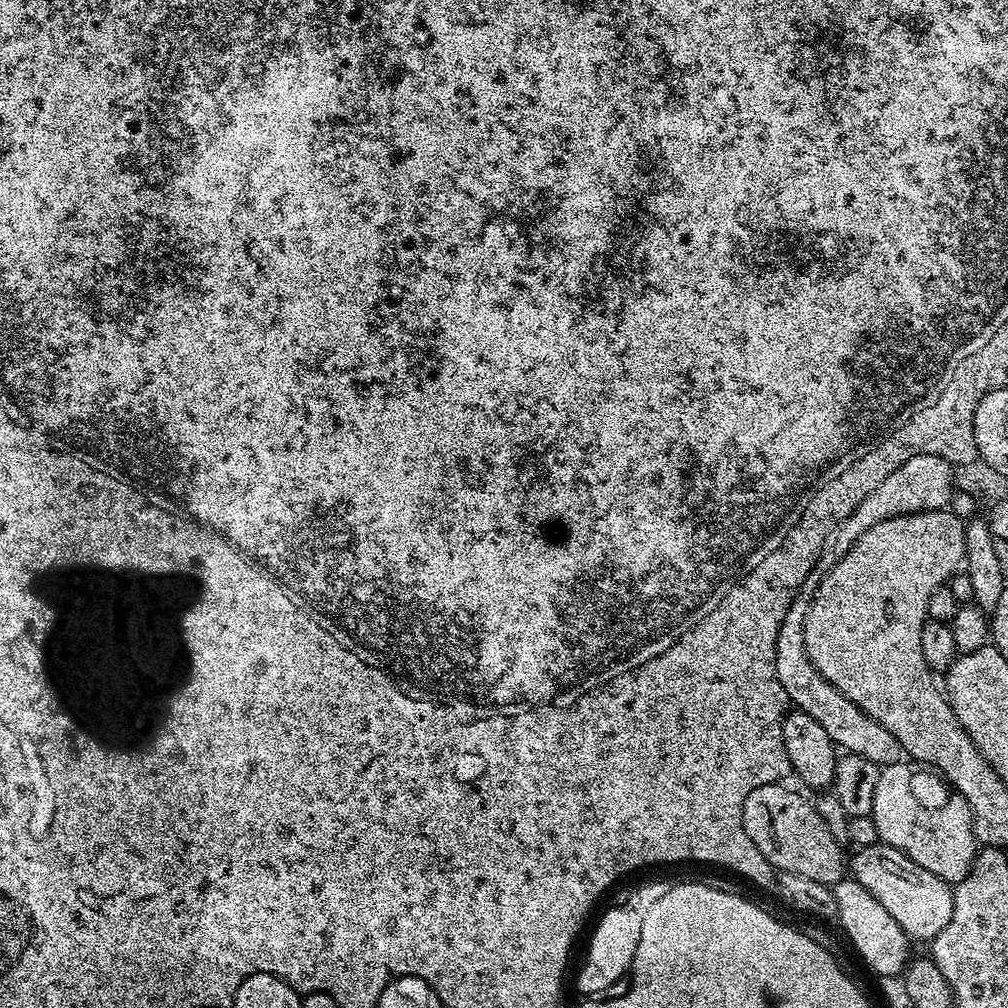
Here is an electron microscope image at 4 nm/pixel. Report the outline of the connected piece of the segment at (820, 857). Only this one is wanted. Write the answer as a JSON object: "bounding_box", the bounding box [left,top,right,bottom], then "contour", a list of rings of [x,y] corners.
{"bounding_box":[742,783,846,885],"contour":[[[787,783],[763,784],[754,790],[746,798],[742,806],[742,822],[750,842],[758,846],[762,858],[766,858],[772,864],[777,873],[789,872],[802,878],[814,878],[814,882],[822,882],[833,885],[845,879],[846,876],[846,852],[836,841],[834,834],[826,830],[826,822],[822,822],[822,814],[818,814],[815,803],[811,799],[799,796],[792,788],[787,788]]]}

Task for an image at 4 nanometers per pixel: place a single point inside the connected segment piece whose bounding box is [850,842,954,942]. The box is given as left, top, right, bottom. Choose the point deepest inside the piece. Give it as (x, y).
(921, 903)

